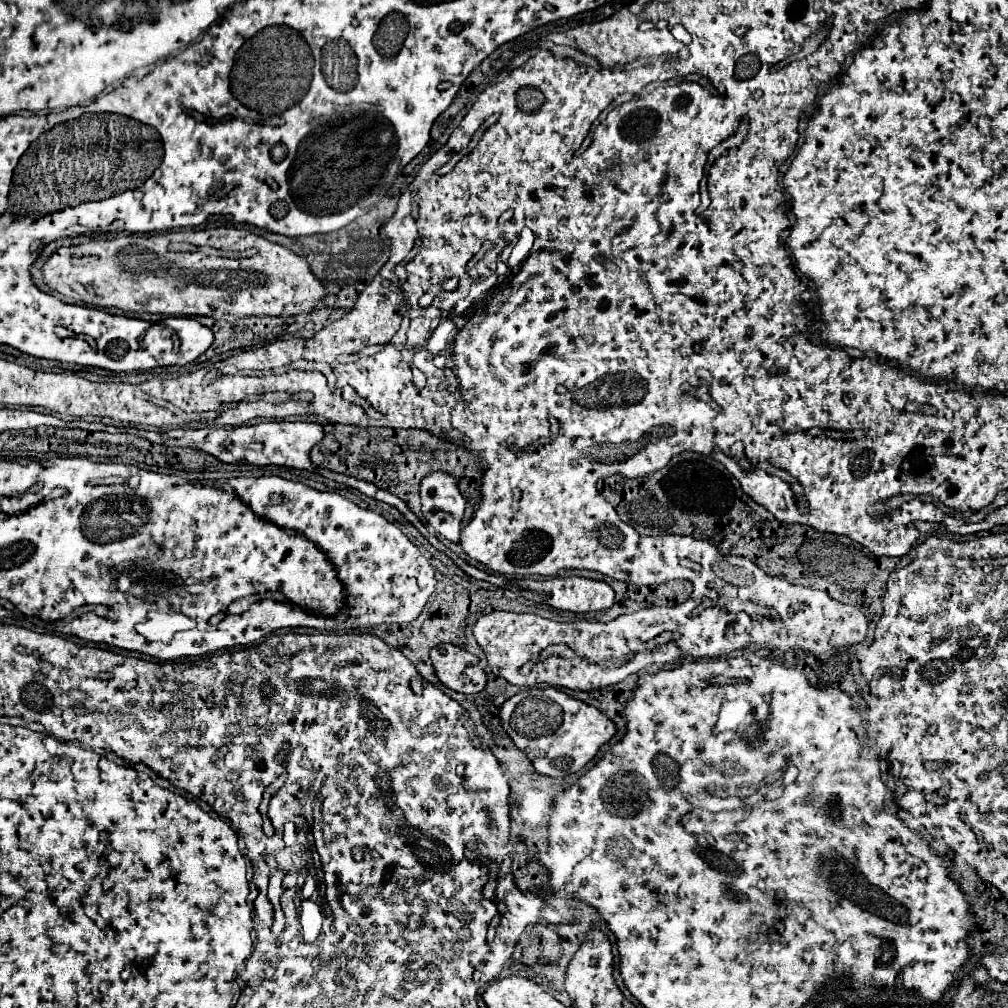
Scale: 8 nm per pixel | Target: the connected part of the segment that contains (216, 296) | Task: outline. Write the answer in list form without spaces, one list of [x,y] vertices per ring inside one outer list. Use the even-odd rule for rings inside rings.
[[[213,228],[213,230],[191,230],[191,232],[167,232],[167,234],[153,234],[153,236],[123,236],[123,238],[113,238],[113,240],[91,240],[87,244],[79,244],[79,246],[67,246],[67,248],[59,248],[43,266],[43,278],[45,284],[59,292],[61,296],[65,296],[71,302],[81,302],[81,304],[89,304],[89,306],[97,306],[97,308],[119,308],[123,312],[161,312],[161,314],[171,314],[171,316],[211,316],[215,320],[225,320],[225,322],[233,322],[245,316],[295,316],[295,314],[309,314],[317,308],[321,308],[321,300],[325,298],[325,286],[321,284],[321,280],[311,272],[307,260],[303,256],[297,256],[295,252],[287,250],[285,246],[273,244],[269,240],[265,240],[263,236],[257,236],[245,228]],[[169,242],[189,242],[195,246],[213,246],[219,250],[249,250],[249,248],[257,248],[257,254],[247,258],[247,280],[243,280],[243,272],[223,272],[223,268],[219,268],[219,272],[215,272],[215,256],[207,256],[203,252],[169,252]]]

